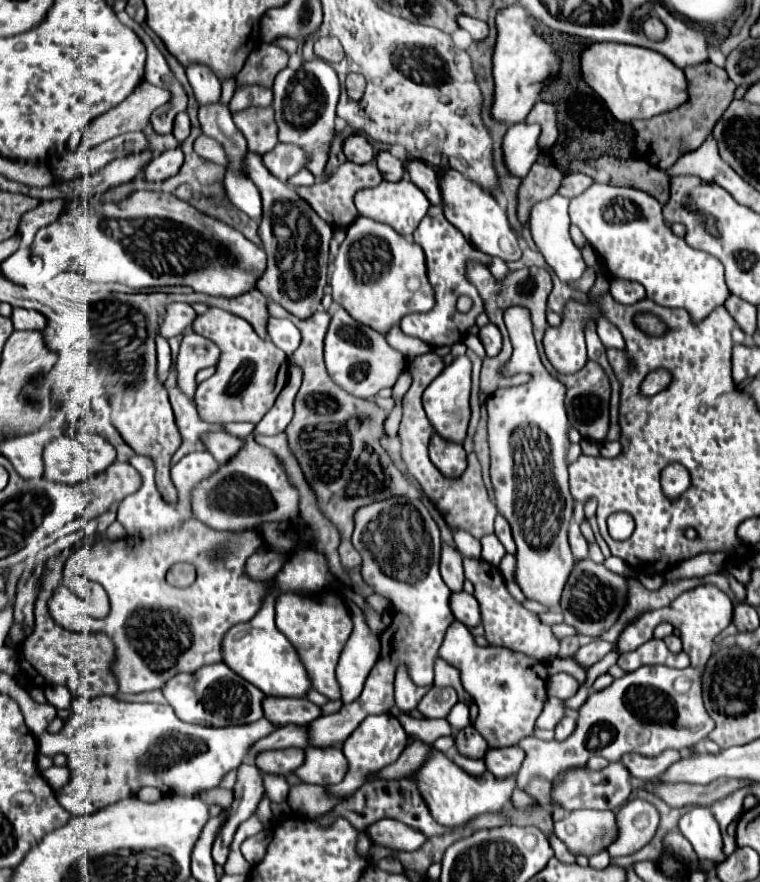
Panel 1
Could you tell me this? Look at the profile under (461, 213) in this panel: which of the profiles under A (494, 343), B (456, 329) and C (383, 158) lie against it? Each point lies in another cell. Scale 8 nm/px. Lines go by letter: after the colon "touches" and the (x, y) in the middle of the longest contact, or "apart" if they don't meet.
A: apart
B: touches (468, 240)
C: apart

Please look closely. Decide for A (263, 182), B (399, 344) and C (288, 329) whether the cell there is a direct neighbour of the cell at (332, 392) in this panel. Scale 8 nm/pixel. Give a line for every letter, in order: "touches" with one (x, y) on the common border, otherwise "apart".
A: touches (291, 312)
B: apart
C: touches (294, 326)

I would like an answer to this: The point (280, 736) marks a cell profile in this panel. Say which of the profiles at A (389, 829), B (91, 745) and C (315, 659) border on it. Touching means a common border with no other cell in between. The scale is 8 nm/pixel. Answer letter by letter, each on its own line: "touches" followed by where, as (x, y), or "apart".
A: apart
B: touches (257, 742)
C: apart

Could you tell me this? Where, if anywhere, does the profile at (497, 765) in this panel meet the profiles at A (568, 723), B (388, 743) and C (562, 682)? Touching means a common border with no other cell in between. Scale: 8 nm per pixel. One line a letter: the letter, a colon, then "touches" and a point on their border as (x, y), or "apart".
A: apart
B: apart
C: apart

